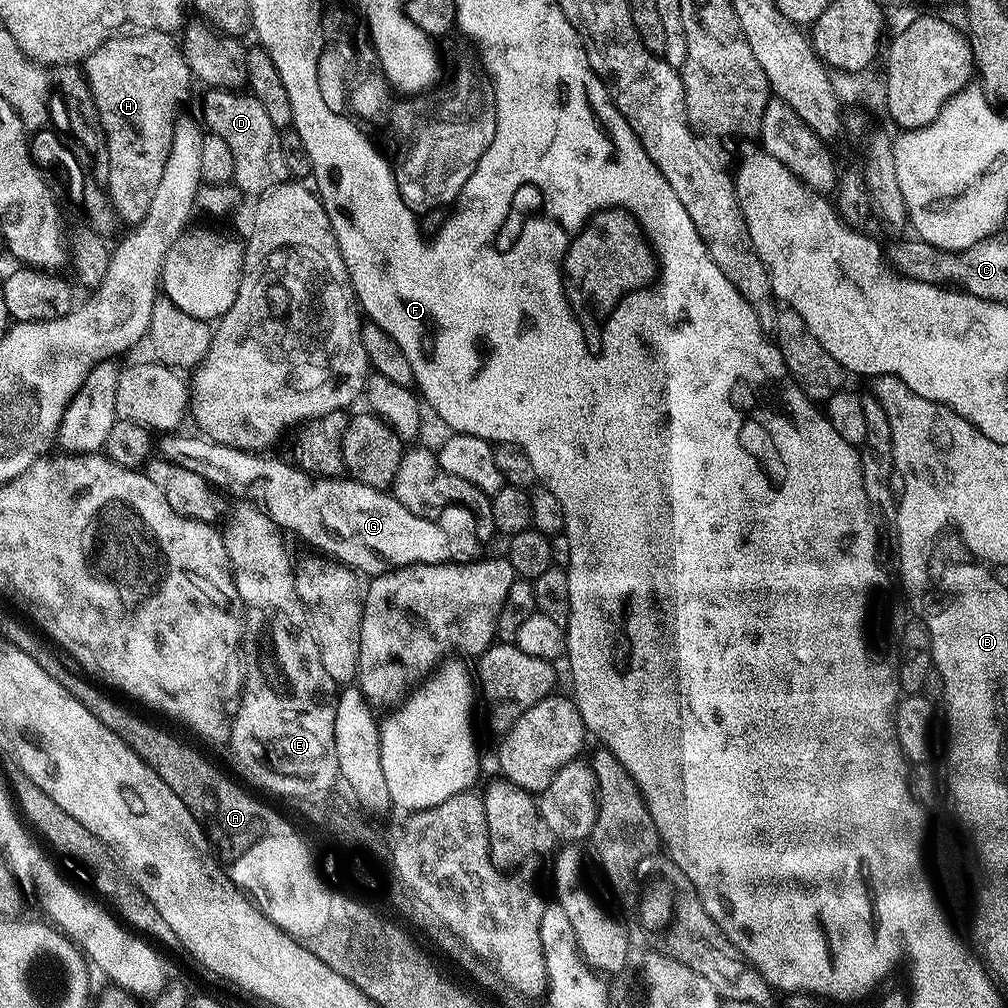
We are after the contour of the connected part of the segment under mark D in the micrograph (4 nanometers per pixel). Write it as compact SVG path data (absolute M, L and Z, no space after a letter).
M208 90L204 96L204 120L208 123L207 131L222 138L230 150L233 159L232 180L245 197L259 198L271 188L289 179L286 162L282 162L280 132L270 122L262 102L250 94L241 94L236 90Z

